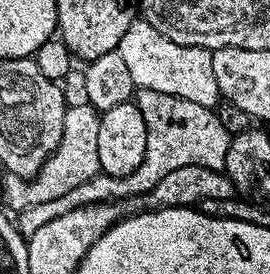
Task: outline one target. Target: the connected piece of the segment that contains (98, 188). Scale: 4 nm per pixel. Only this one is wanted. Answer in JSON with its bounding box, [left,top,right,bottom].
[16,88,232,238]

